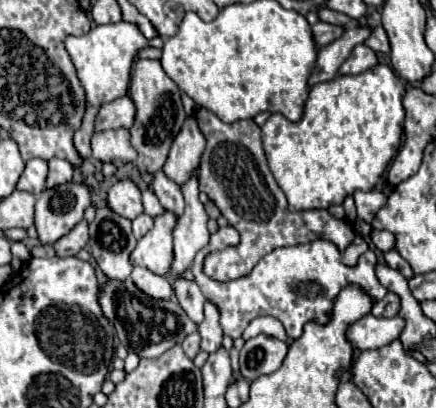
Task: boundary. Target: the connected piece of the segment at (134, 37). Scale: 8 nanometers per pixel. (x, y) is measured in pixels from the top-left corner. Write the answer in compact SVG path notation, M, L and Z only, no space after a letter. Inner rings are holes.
M121 20L117 24L95 24L83 36L67 36L65 48L77 68L83 88L87 92L87 104L103 106L103 104L127 94L131 66L135 62L135 56L147 44L149 44L149 40L141 34L137 24L131 24L125 20Z

